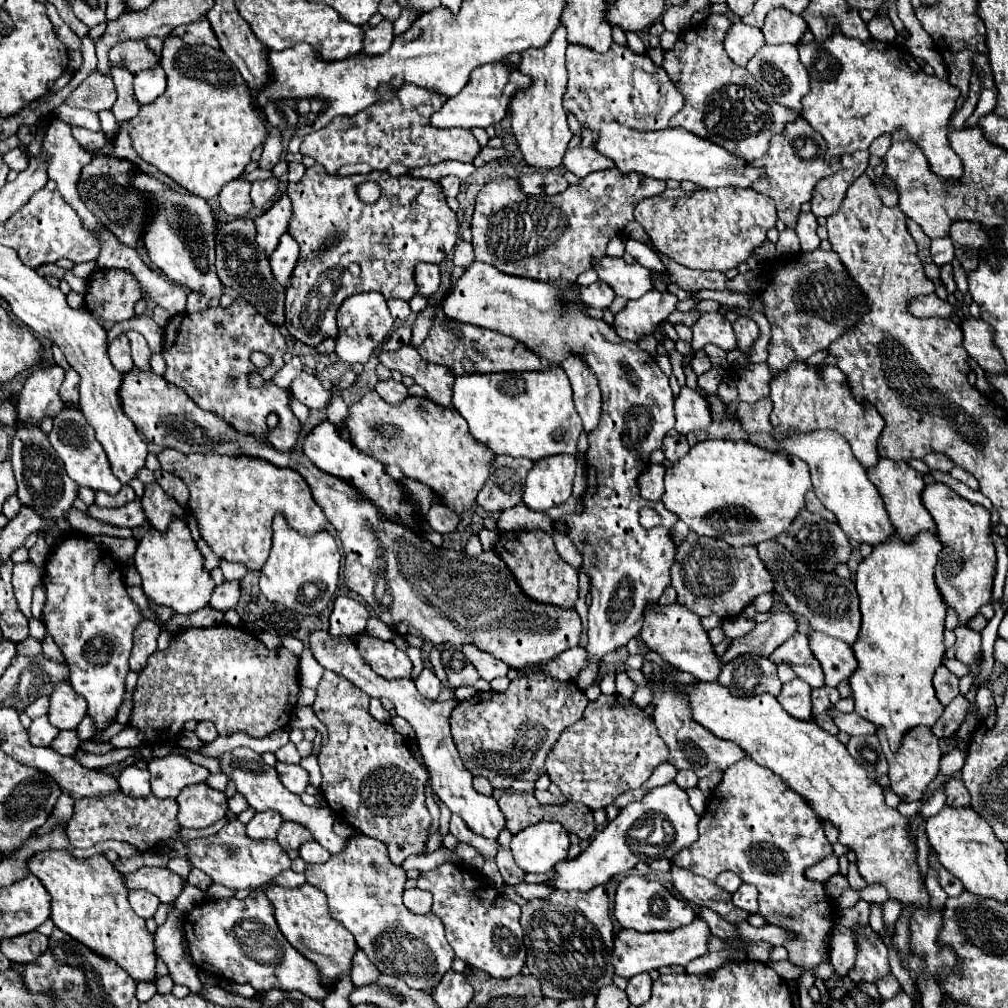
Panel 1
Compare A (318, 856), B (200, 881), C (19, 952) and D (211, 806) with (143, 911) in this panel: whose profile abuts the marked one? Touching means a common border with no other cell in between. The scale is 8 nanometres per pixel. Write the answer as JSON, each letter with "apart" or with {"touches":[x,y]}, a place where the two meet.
{"A":"apart","B":"apart","C":"apart","D":"apart"}

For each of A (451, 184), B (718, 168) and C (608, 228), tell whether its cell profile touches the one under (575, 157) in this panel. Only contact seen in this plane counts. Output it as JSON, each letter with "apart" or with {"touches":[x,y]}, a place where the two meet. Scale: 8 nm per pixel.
{"A":"apart","B":{"touches":[604,157]},"C":{"touches":[597,170]}}

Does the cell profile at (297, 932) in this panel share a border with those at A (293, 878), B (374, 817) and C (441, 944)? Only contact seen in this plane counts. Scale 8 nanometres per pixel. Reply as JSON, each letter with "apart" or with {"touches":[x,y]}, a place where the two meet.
{"A":{"touches":[287,887]},"B":"apart","C":{"touches":[330,915]}}

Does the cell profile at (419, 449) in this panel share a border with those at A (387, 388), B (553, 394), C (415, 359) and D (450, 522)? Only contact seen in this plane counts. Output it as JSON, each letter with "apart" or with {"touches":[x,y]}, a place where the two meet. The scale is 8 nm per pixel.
{"A":{"touches":[386,401]},"B":{"touches":[470,433]},"C":{"touches":[438,404]},"D":{"touches":[450,508]}}

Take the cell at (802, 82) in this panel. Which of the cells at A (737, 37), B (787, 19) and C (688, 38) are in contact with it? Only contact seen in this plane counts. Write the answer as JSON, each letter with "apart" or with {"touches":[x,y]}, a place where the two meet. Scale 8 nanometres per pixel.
{"A":{"touches":[753,56]},"B":{"touches":[781,45]},"C":{"touches":[769,94]}}

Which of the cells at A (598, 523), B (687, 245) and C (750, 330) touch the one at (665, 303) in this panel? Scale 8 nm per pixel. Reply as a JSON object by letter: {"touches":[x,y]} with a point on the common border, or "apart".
{"A":{"touches":[620,337]},"B":"apart","C":"apart"}

